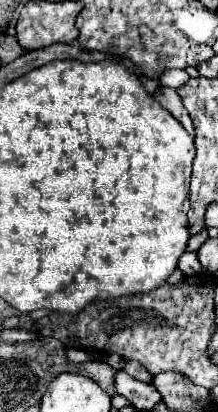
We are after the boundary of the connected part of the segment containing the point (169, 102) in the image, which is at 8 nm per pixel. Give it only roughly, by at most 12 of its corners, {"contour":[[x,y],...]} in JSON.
{"contour":[[162,87],[154,97],[194,135],[192,119],[176,89]]}

